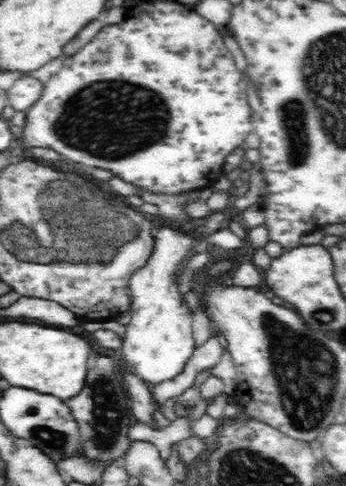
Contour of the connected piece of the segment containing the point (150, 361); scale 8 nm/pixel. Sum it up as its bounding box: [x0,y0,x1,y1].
[121,225,198,388]

